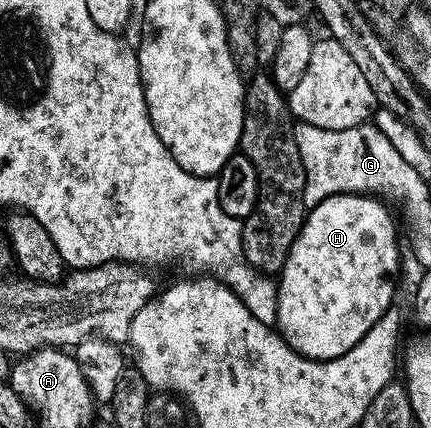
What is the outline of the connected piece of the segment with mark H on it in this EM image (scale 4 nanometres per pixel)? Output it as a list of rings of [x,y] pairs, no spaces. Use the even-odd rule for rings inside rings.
[[[338,193],[334,197],[323,199],[318,205],[312,206],[308,210],[305,224],[302,225],[295,243],[285,260],[285,266],[281,268],[279,280],[277,281],[277,324],[275,326],[281,338],[295,350],[300,357],[306,357],[312,361],[330,361],[336,357],[343,356],[347,351],[351,351],[363,339],[367,331],[377,320],[390,308],[393,301],[393,272],[397,269],[397,237],[393,234],[393,221],[389,218],[389,213],[380,205],[380,200],[369,195],[358,195],[356,193]]]

